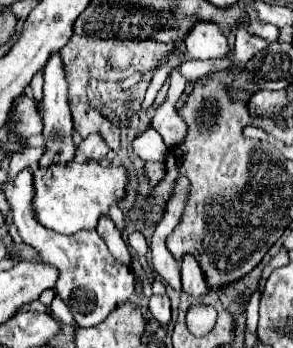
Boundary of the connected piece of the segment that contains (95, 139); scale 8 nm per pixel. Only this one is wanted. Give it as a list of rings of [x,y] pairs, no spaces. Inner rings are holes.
[[[91,133],[87,139],[81,141],[81,145],[77,149],[83,151],[87,155],[87,159],[95,159],[95,161],[105,159],[105,155],[109,151],[109,147],[105,145],[105,139],[99,133]]]

